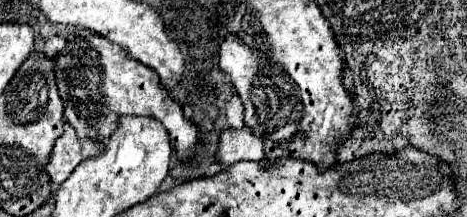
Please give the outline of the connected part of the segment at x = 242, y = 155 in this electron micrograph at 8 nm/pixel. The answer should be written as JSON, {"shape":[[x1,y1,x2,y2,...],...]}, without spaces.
{"shape":[[248,127,240,131,226,129,220,137,216,159,224,169,236,161,264,161,266,159,264,143,260,137,256,139,256,135,252,135]]}

